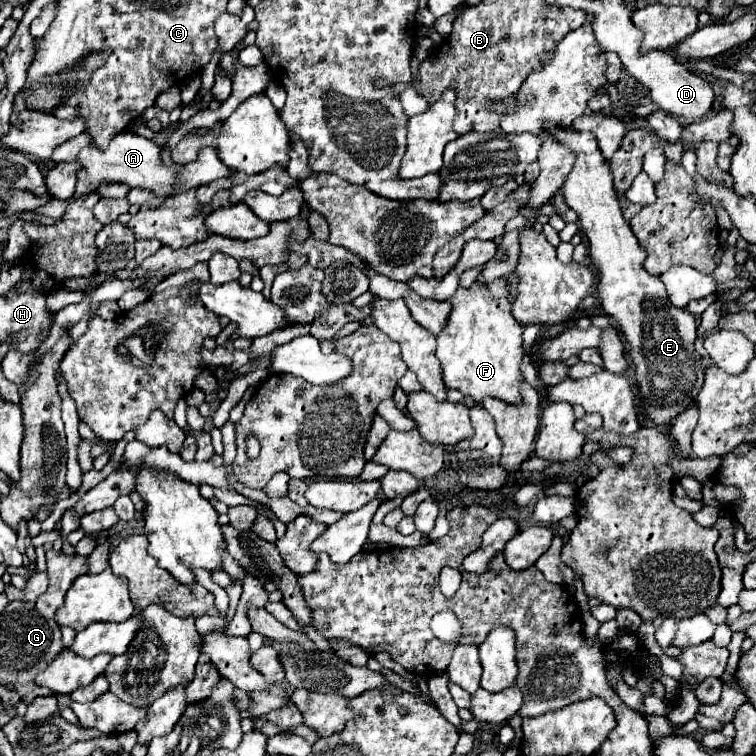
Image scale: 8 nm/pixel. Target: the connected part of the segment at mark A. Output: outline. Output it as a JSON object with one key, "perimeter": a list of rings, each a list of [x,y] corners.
{"perimeter":[[[120,132],[110,140],[110,146],[106,150],[100,150],[98,146],[86,146],[78,152],[76,164],[78,168],[78,186],[76,186],[76,194],[74,196],[82,196],[88,194],[92,190],[98,190],[100,184],[104,182],[126,182],[130,188],[146,188],[150,192],[154,192],[156,196],[170,196],[176,194],[178,190],[190,190],[190,188],[198,188],[204,186],[212,180],[218,178],[226,178],[230,172],[230,168],[226,164],[222,164],[222,160],[218,158],[214,148],[204,148],[198,154],[198,160],[186,166],[174,164],[172,168],[164,166],[158,160],[160,154],[160,146],[154,140],[146,140],[138,134],[132,132]]]}

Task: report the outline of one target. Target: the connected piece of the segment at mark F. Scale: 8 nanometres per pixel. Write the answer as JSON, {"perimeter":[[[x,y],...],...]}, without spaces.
{"perimeter":[[[508,276],[494,280],[490,286],[472,284],[470,288],[458,288],[450,298],[452,314],[446,328],[438,334],[436,358],[442,364],[444,384],[454,390],[460,390],[464,396],[470,396],[476,404],[484,398],[498,398],[506,404],[520,406],[520,386],[524,384],[522,376],[522,332],[510,312],[510,302],[506,294],[510,292]]]}

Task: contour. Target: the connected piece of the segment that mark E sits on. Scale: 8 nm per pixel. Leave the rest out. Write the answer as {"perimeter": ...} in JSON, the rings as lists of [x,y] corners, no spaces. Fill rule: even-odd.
{"perimeter":[[[552,132],[560,142],[576,152],[576,164],[562,186],[562,194],[566,204],[578,212],[580,230],[590,242],[590,258],[600,270],[598,294],[602,308],[616,320],[616,324],[620,324],[628,354],[636,366],[636,380],[640,384],[642,398],[640,406],[646,418],[654,424],[666,426],[696,400],[704,382],[706,368],[700,354],[694,350],[698,330],[696,318],[688,310],[672,306],[662,280],[644,270],[644,248],[638,246],[630,224],[622,216],[610,168],[600,154],[596,138],[590,132]]]}

